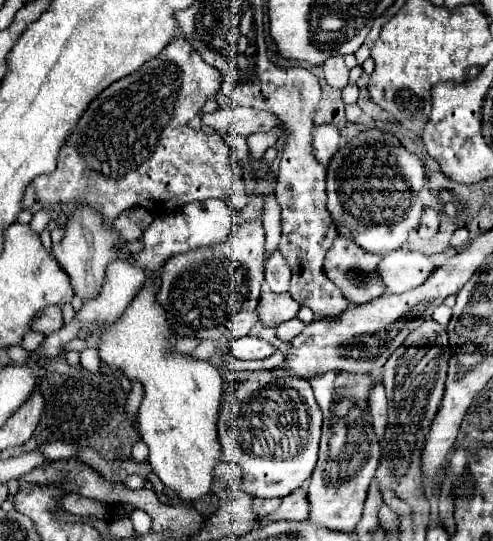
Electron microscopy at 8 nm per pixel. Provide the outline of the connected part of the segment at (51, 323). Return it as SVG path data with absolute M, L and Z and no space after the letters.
M48 306L40 318L36 318L36 322L32 324L32 330L42 332L42 334L52 334L56 330L60 330L62 326L62 308L60 306Z

